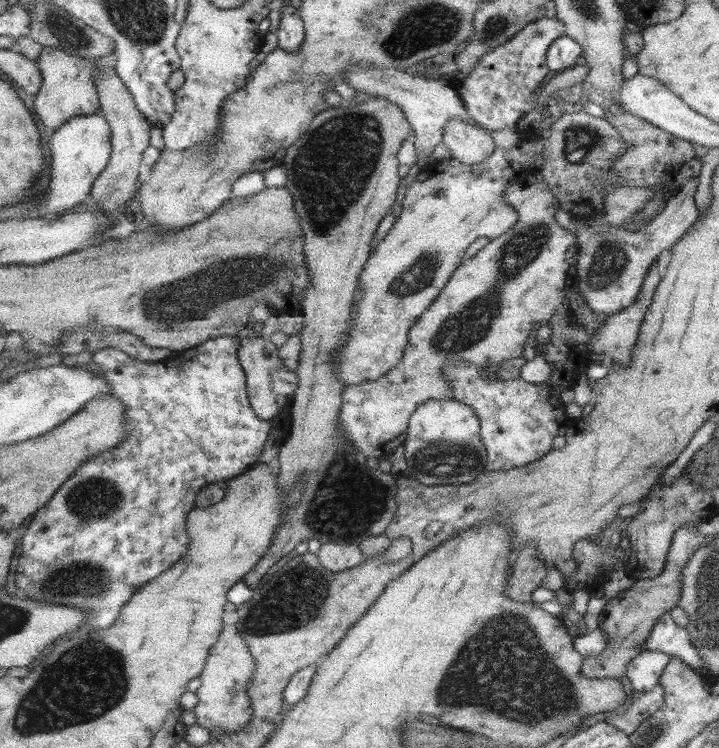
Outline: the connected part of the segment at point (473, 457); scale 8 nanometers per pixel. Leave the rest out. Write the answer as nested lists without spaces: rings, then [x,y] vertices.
[[[457,400],[423,403],[411,417],[404,445],[411,476],[427,486],[470,484],[486,471],[488,450],[482,437],[482,422],[471,406]]]

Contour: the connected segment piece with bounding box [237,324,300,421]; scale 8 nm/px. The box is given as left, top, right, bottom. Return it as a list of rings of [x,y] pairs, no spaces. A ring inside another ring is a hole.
[[[255,324],[237,336],[240,342],[238,356],[246,372],[251,407],[254,408],[259,418],[269,421],[279,415],[281,410],[287,410],[291,405],[300,379],[297,372],[287,369],[277,345],[273,344],[270,339],[259,337],[257,328],[258,325]]]

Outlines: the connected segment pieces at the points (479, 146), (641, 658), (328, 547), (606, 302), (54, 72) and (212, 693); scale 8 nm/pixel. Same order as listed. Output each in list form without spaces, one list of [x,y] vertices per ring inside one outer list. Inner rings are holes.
[[[459,117],[446,124],[443,143],[451,157],[468,165],[479,164],[491,156],[496,147],[493,136],[486,129],[469,124]]]
[[[641,650],[639,654],[626,666],[626,677],[632,690],[649,692],[659,680],[664,666],[671,656],[656,650]]]
[[[325,542],[317,552],[322,565],[332,572],[347,571],[354,566],[359,566],[366,556],[357,544],[337,544]]]
[[[689,177],[666,200],[666,205],[643,228],[627,230],[613,228],[603,222],[580,222],[577,238],[576,290],[587,306],[599,315],[614,315],[627,308],[637,296],[648,266],[657,261],[663,250],[670,248],[685,234],[698,217],[693,203],[697,179]]]
[[[54,46],[44,47],[37,63],[44,81],[36,94],[36,111],[49,129],[55,132],[67,120],[76,116],[101,114],[100,98],[94,81],[94,76],[100,71],[99,65]]]
[[[224,624],[218,644],[212,648],[206,669],[201,673],[201,686],[195,692],[198,705],[193,709],[196,722],[209,732],[218,728],[223,732],[239,732],[250,724],[254,717],[254,706],[248,693],[248,684],[256,673],[256,660],[248,642],[235,625]]]

